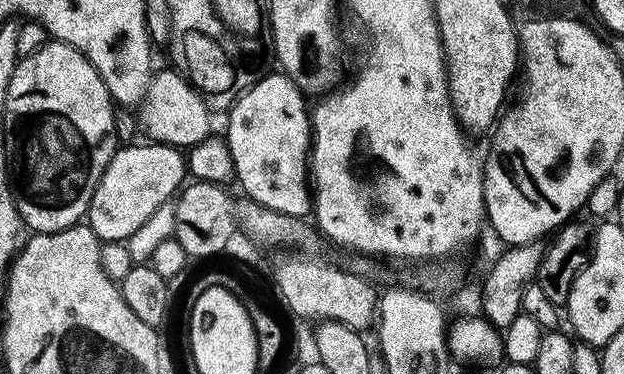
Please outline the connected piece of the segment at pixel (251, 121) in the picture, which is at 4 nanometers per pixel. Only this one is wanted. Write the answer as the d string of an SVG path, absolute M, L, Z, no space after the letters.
M271 72L265 73L263 76L256 79L256 83L253 86L248 87L237 97L236 102L233 103L232 109L227 111L226 118L228 118L228 142L226 142L226 149L230 152L232 159L234 160L236 168L235 179L240 182L240 186L245 190L247 197L251 201L262 204L266 208L270 208L276 212L282 212L288 216L294 216L295 218L304 218L305 215L313 209L314 198L310 193L310 155L312 152L312 120L310 117L309 103L304 103L306 98L305 91L301 90L296 85L294 79L289 78L287 74L283 72Z

